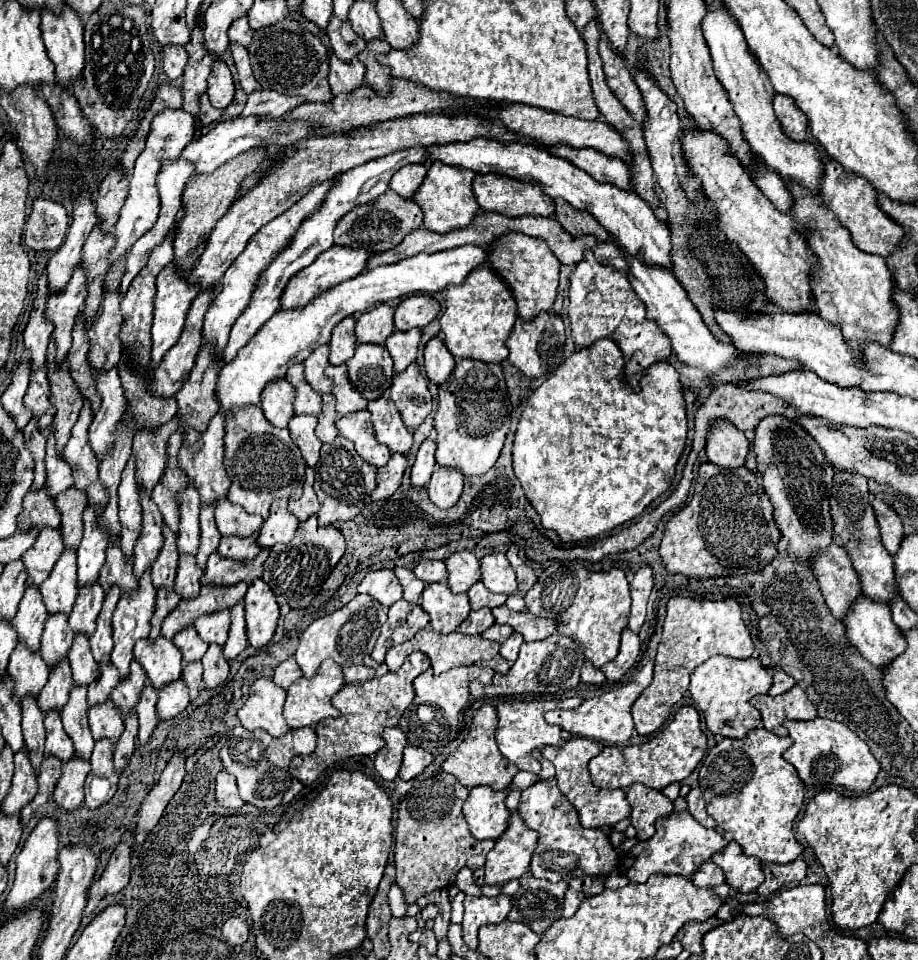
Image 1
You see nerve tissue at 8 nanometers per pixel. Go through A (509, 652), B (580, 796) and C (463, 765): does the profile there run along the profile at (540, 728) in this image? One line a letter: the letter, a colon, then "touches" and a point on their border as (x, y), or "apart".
A: apart
B: touches (551, 745)
C: touches (497, 744)

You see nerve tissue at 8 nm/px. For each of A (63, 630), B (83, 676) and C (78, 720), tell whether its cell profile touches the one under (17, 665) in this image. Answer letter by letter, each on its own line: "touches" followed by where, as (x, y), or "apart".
A: touches (43, 658)
B: apart
C: apart

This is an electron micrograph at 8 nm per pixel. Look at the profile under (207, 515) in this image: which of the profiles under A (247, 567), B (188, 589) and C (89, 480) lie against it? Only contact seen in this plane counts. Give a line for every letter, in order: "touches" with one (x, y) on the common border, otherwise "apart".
A: touches (207, 559)
B: touches (198, 565)
C: apart

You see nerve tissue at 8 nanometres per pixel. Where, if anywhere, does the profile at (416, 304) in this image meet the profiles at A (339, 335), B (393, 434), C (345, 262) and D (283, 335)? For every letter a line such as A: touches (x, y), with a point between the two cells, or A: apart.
A: apart
B: apart
C: apart
D: touches (418, 293)

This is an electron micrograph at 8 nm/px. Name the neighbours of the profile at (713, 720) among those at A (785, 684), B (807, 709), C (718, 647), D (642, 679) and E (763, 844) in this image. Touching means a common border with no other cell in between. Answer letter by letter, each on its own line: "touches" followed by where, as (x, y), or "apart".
A: touches (772, 683)
B: touches (756, 707)
C: touches (710, 657)
D: apart
E: touches (743, 737)

